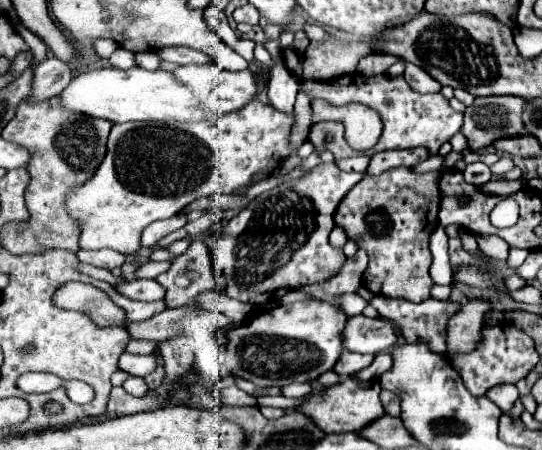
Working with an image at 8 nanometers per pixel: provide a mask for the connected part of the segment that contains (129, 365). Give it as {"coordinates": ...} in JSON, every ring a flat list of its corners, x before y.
{"coordinates":[[124,353,120,357,120,369,130,375,136,375,136,377,146,377,148,373,152,373,156,369,156,355]]}

